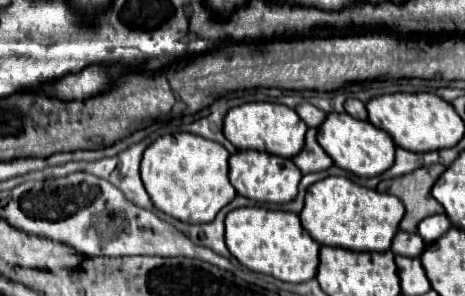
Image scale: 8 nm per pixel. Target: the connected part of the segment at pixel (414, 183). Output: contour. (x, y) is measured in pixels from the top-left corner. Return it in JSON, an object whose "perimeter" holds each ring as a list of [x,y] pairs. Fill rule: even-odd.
{"perimeter":[[[442,164],[422,166],[406,176],[392,178],[388,182],[388,194],[402,200],[402,204],[406,206],[406,214],[404,214],[404,220],[400,222],[400,230],[416,232],[416,226],[422,218],[436,214],[434,210],[436,202],[432,198],[428,200],[428,194],[444,170],[446,168]]]}

